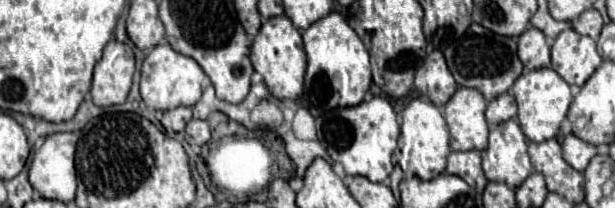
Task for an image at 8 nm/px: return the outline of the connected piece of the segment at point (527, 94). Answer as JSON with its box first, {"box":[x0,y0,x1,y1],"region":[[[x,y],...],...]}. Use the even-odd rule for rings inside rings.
{"box":[512,68,572,142],"region":[[[552,68],[522,72],[522,76],[512,86],[512,94],[518,102],[520,128],[528,140],[544,142],[544,140],[550,140],[558,134],[560,124],[566,118],[568,106],[572,102],[572,92],[570,92],[570,86]]]}

